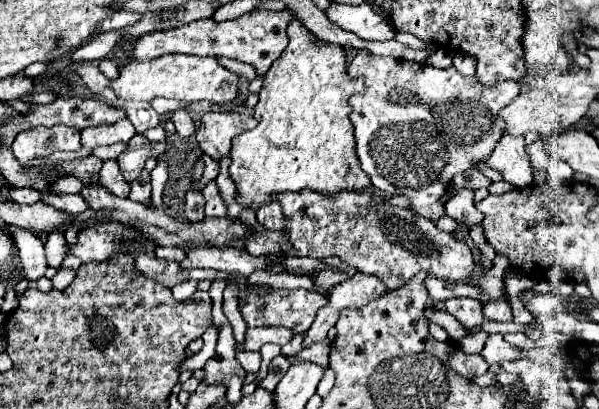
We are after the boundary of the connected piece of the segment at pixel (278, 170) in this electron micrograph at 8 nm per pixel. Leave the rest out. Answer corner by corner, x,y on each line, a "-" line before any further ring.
299,20
289,24
287,36
289,46
271,64
269,72
265,72
259,102
253,112
253,118
257,118
259,124
253,130
239,134
231,146
233,164
229,172
237,186
239,202
255,210
269,204
273,192
299,192
303,188
311,188
315,192
337,194
341,190
371,188
371,180
365,176
357,160
353,124
349,120
349,96
361,90
363,82
349,78
345,66
345,48
339,44
313,44
313,40
309,40
309,32
305,32
305,26

